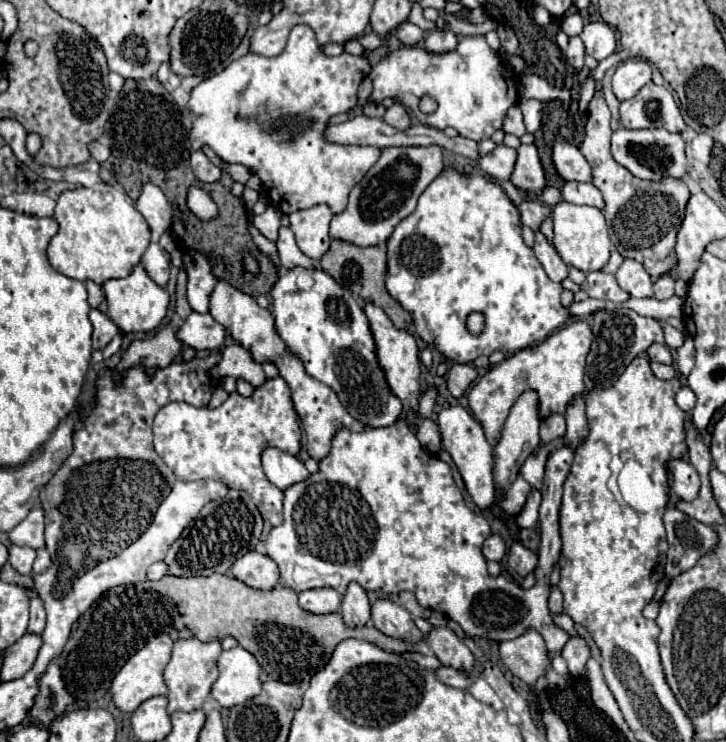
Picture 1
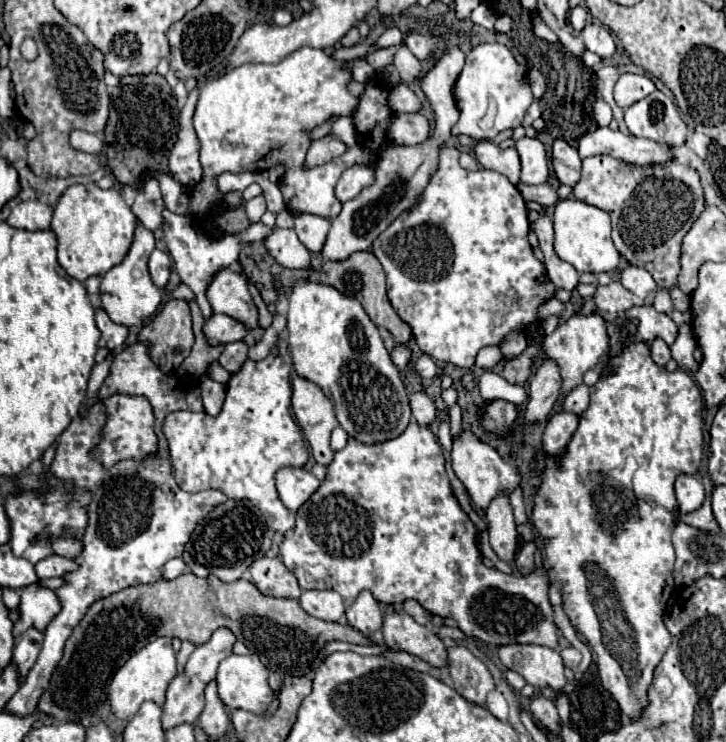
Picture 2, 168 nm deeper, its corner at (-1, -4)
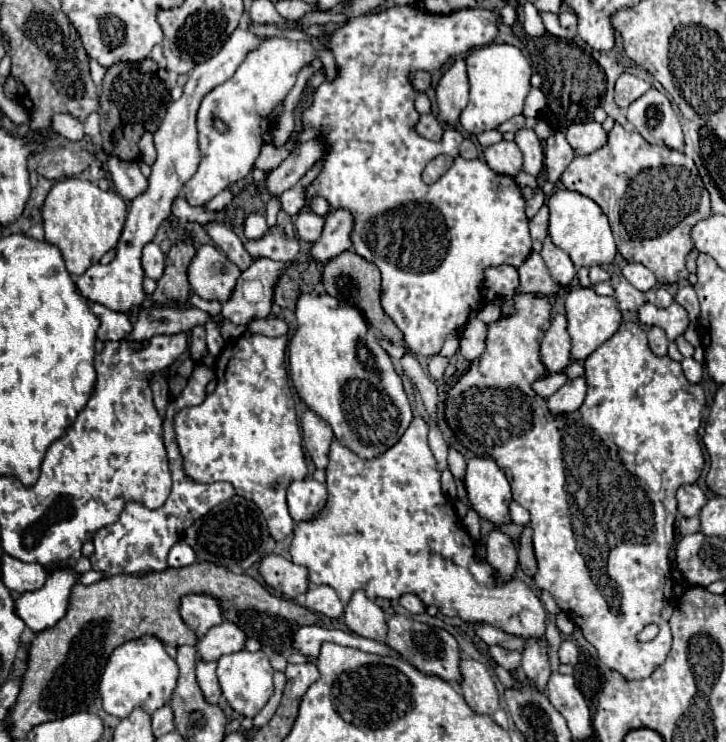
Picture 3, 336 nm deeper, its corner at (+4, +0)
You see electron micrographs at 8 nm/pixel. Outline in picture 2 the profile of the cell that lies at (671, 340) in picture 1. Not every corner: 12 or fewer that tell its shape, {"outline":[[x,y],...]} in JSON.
{"outline":[[680,325],[680,335],[670,347],[678,365],[696,373],[692,357],[696,341],[690,325]]}

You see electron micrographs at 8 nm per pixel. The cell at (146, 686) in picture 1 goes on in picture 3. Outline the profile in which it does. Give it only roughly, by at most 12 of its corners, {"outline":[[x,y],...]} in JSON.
{"outline":[[157,637],[117,647],[103,671],[103,709],[119,719],[163,707],[177,663]]}

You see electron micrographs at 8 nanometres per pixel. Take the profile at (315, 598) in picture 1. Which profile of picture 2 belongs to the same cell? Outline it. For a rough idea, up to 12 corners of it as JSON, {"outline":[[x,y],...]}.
{"outline":[[334,589],[304,591],[302,609],[324,621],[344,617]]}

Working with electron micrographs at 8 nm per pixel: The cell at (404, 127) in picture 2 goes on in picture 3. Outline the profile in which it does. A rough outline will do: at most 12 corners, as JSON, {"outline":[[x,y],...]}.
{"outline":[[421,115],[415,131],[421,137],[439,141],[441,123],[433,115]]}

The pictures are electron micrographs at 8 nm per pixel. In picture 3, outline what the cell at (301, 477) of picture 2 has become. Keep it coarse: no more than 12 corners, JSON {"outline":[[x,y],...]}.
{"outline":[[313,477],[291,481],[293,521],[307,521],[325,505],[327,489]]}

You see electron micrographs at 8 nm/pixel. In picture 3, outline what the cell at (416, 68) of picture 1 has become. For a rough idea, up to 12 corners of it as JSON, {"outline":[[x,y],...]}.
{"outline":[[513,45],[467,55],[467,133],[521,115],[531,65]]}

